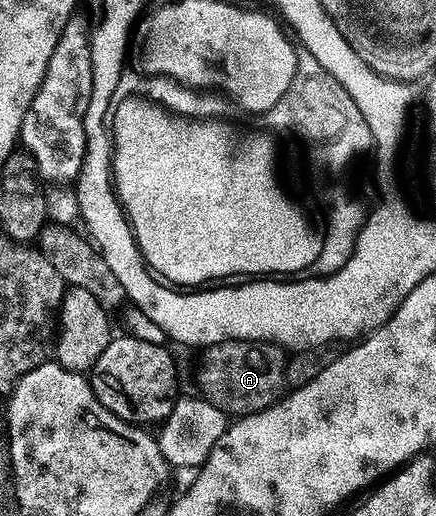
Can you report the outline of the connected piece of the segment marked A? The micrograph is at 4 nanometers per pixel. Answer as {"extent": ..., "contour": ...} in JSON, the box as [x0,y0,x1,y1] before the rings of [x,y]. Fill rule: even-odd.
{"extent":[195,340,289,418],"contour":[[[226,340],[220,344],[206,345],[202,349],[201,355],[203,357],[199,360],[199,369],[195,372],[195,380],[199,383],[200,388],[198,391],[201,393],[202,399],[220,408],[222,412],[227,413],[228,417],[238,418],[254,412],[264,412],[284,395],[283,384],[288,383],[287,361],[289,356],[278,344],[253,340]]]}

